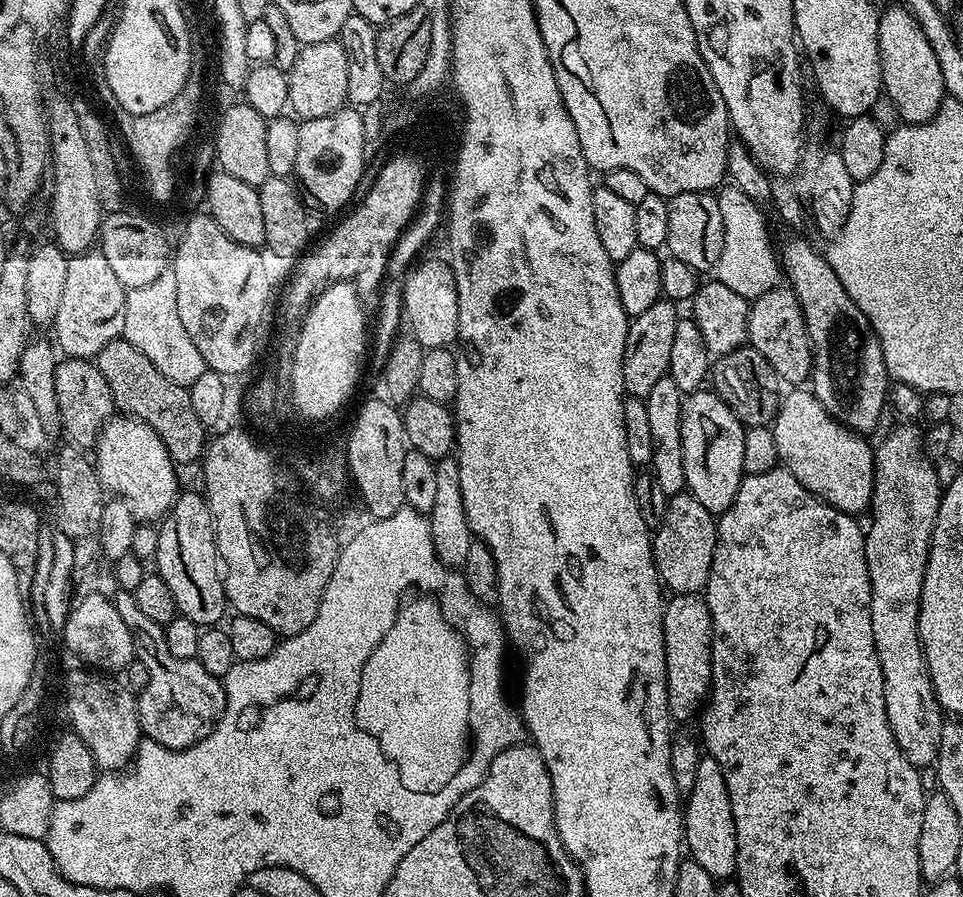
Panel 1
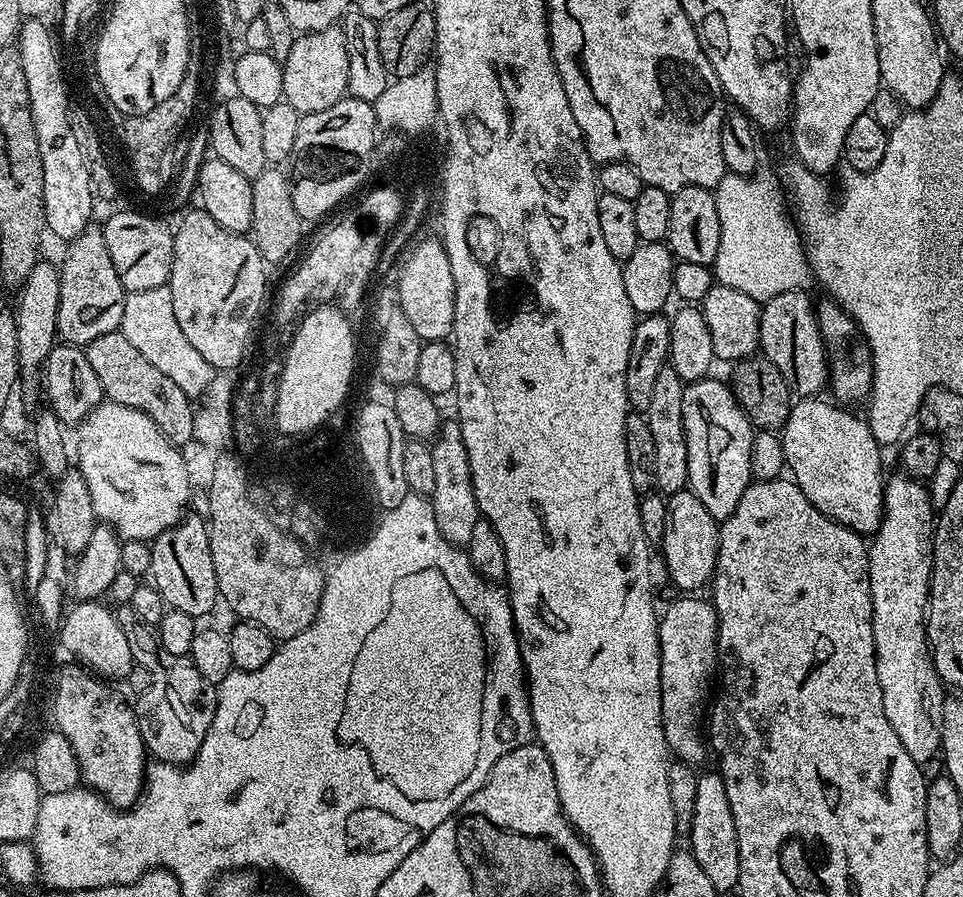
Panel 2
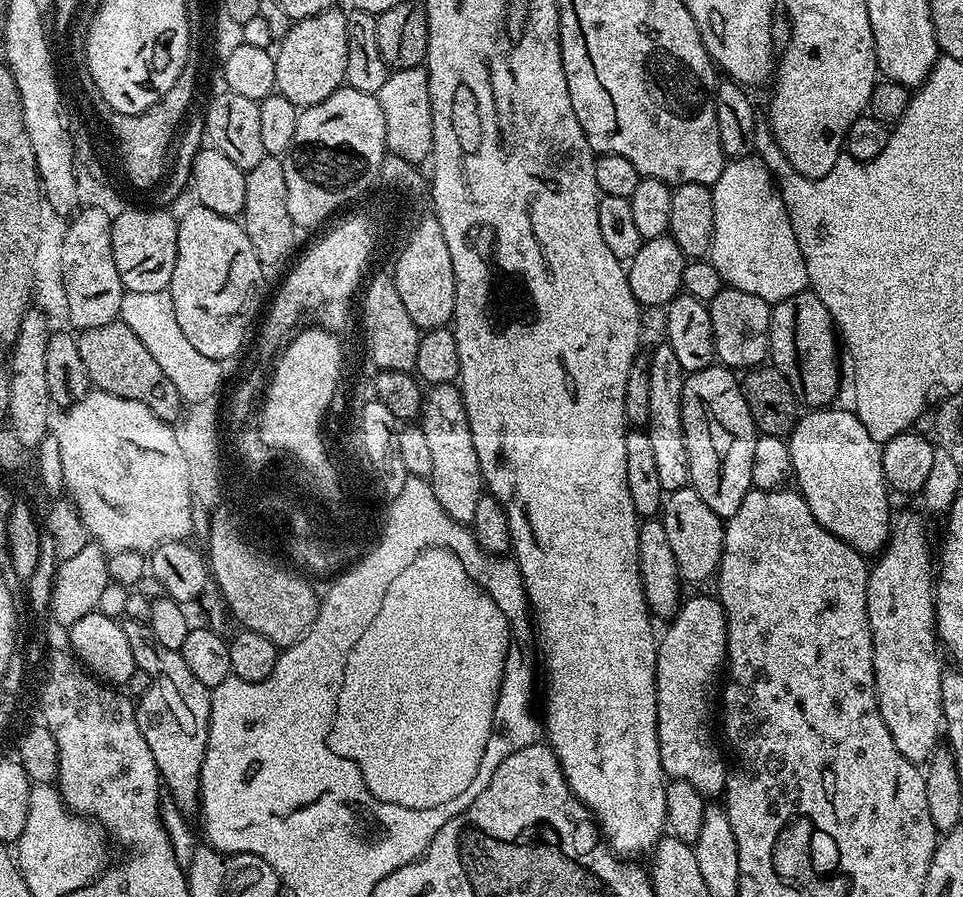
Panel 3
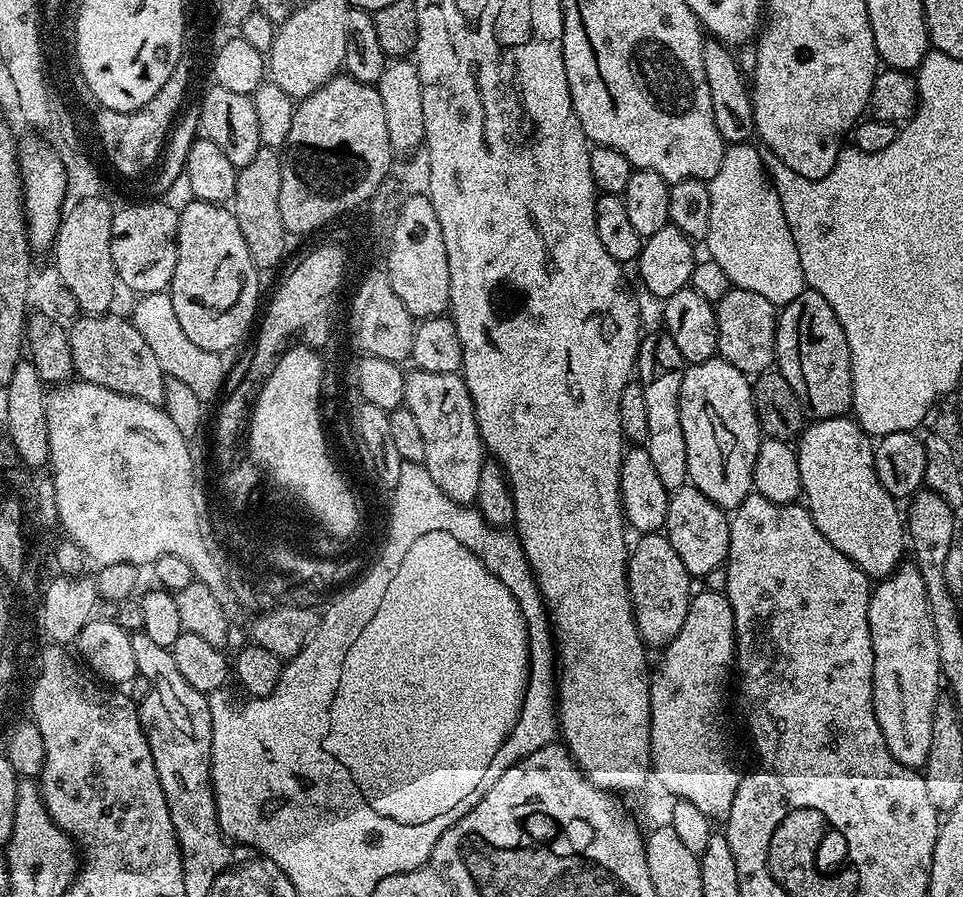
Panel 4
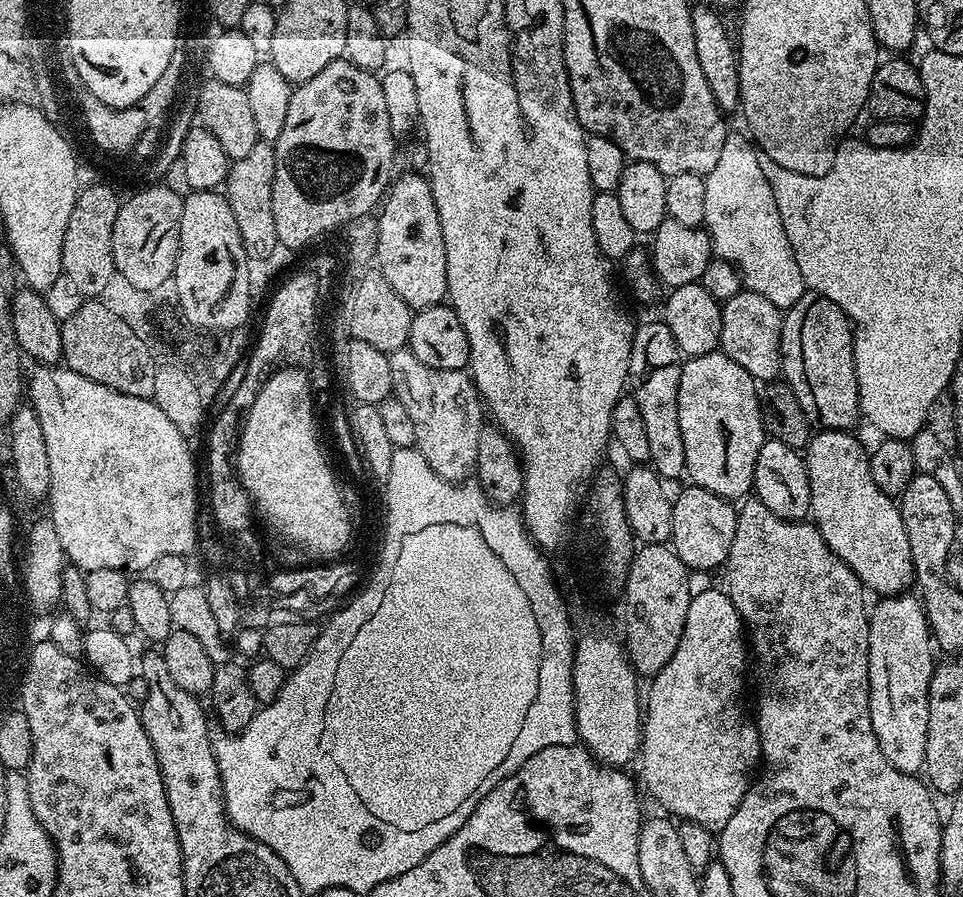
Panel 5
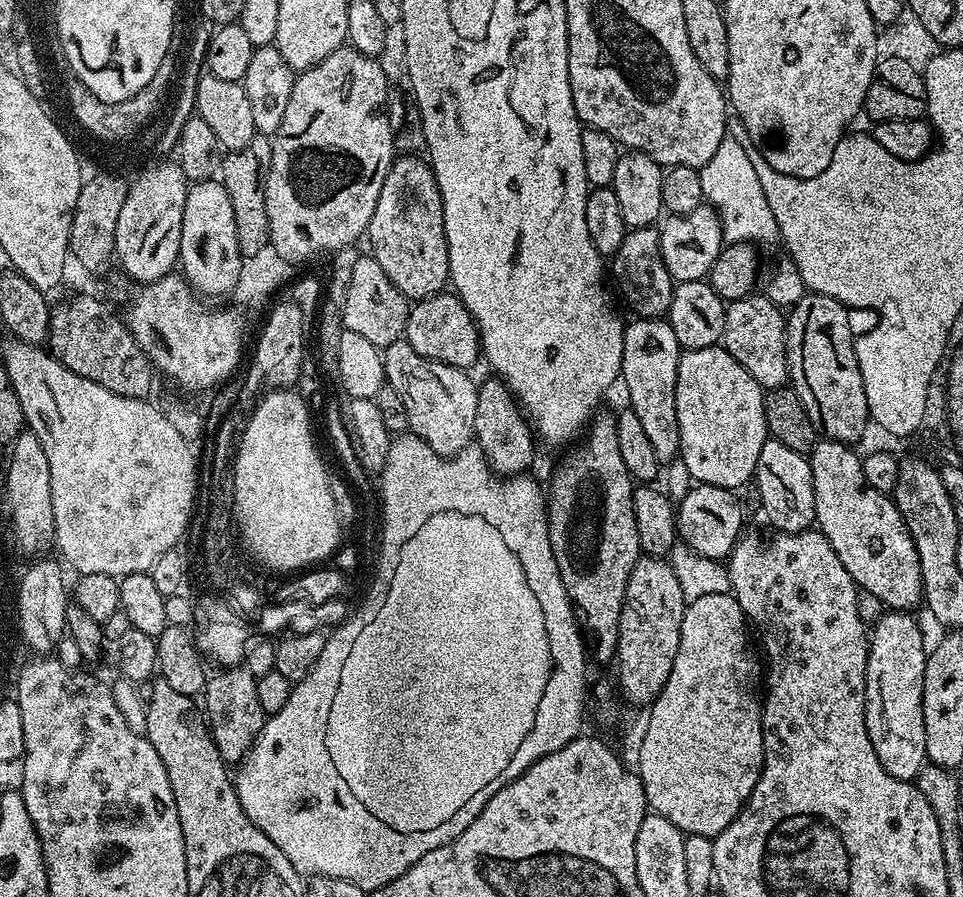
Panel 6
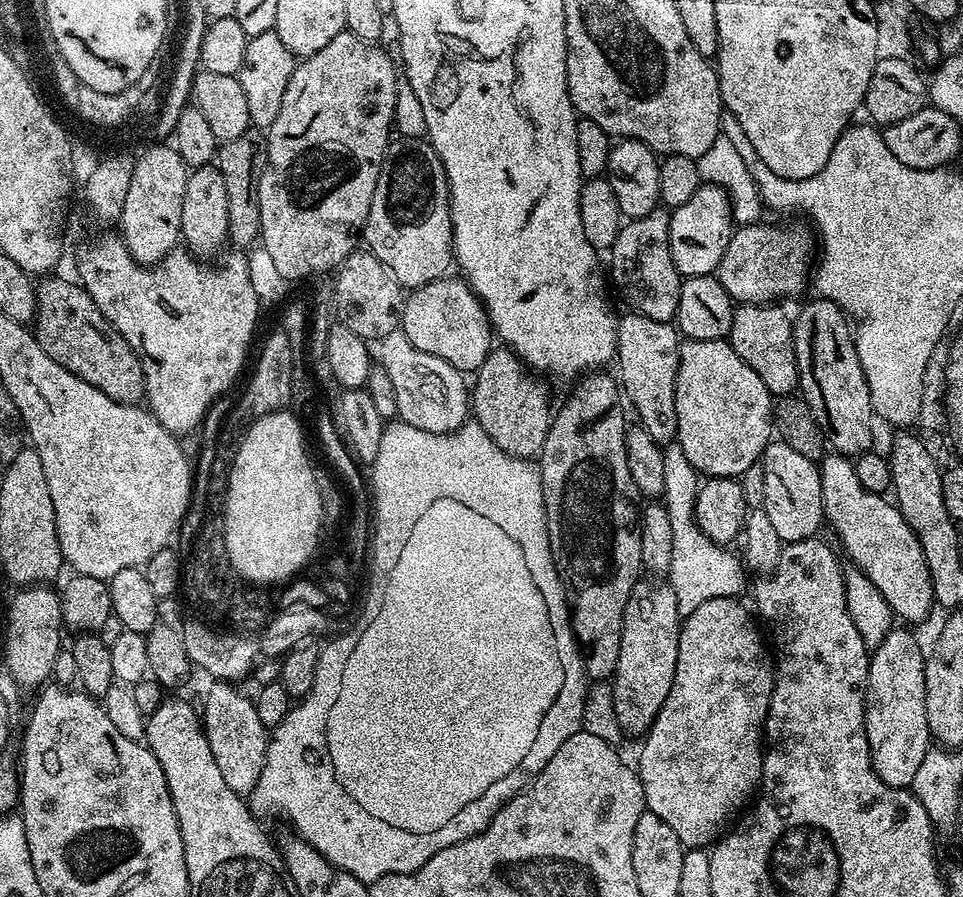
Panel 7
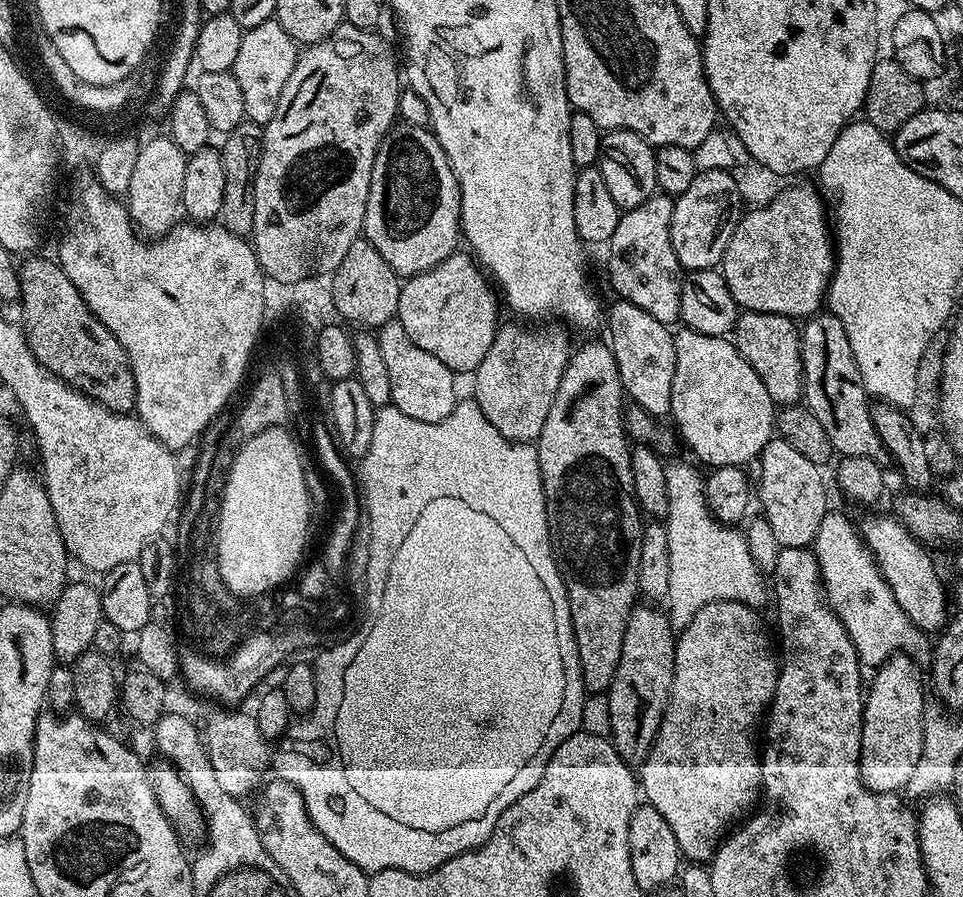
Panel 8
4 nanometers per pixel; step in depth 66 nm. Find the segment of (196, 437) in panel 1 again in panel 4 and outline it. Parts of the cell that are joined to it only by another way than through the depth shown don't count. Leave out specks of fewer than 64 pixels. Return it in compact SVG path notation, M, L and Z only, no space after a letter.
M84 314L67 329L70 354L74 354L74 373L87 384L114 390L123 396L138 398L142 402L163 405L167 379L154 350L150 350L142 334L131 319L113 314Z

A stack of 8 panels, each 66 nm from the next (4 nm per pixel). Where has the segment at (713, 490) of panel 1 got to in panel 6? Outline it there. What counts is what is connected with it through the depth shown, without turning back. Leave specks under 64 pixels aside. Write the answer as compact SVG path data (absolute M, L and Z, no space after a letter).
M723 346L689 348L681 351L676 383L676 405L678 406L678 434L680 435L679 460L686 466L693 481L698 484L722 486L740 490L744 483L756 474L758 454L769 440L766 414L764 413L765 389Z

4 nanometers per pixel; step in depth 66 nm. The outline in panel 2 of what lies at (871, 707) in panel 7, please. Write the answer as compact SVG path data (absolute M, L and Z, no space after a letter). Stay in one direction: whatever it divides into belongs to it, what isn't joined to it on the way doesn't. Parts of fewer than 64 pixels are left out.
M907 474L900 476L889 475L884 482L884 521L878 526L878 530L871 537L868 544L868 569L870 570L870 594L872 595L872 629L874 630L874 650L876 651L876 669L878 670L878 682L882 686L882 706L886 710L886 718L890 718L890 726L894 726L894 734L906 746L906 754L914 758L916 763L924 766L927 760L937 759L940 751L940 723L942 722L942 706L946 699L945 685L940 682L940 675L936 673L936 667L932 661L932 649L928 647L928 629L926 627L926 613L928 611L928 587L932 577L932 538L934 535L934 509L931 498L928 496L928 488L919 480L913 480Z

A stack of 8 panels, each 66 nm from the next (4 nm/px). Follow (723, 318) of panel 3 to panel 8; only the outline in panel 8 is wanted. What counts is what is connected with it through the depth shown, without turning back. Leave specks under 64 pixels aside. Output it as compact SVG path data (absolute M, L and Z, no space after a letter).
M741 311L736 318L734 343L742 358L754 366L754 374L762 378L762 386L766 386L766 394L770 394L773 405L787 406L797 403L804 394L804 363L800 353L800 333L797 321L791 316L782 314L766 314L765 312Z

